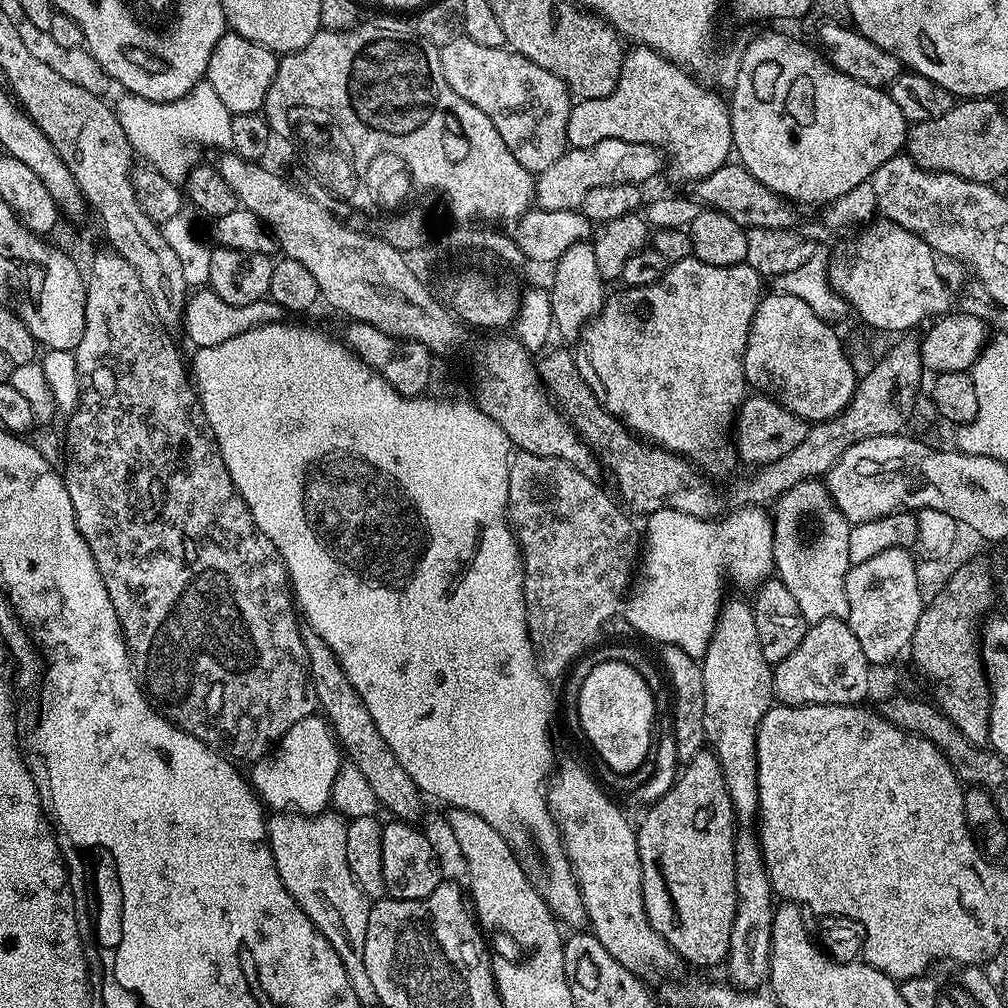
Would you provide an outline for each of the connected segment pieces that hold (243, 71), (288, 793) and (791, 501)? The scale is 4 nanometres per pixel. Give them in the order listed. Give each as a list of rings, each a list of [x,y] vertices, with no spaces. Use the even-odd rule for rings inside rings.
[[[228,30],[210,54],[206,83],[214,86],[214,94],[222,98],[222,106],[226,106],[233,116],[260,112],[266,102],[266,90],[270,90],[270,82],[274,82],[276,77],[277,63],[277,53],[258,42],[250,42],[250,38],[242,38],[242,34]]]
[[[313,714],[294,722],[272,751],[251,765],[250,783],[273,813],[320,814],[329,807],[341,763],[342,749],[327,719]]]
[[[813,478],[786,490],[774,502],[772,521],[772,562],[775,575],[798,602],[798,610],[809,625],[826,618],[845,619],[846,574],[850,562],[850,522],[838,510],[828,493],[827,483]]]

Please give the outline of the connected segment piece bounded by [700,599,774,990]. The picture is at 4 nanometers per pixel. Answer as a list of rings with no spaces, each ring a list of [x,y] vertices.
[[[728,600],[723,601],[720,616],[716,620],[716,629],[710,638],[710,642],[706,646],[704,655],[700,660],[700,669],[702,670],[702,686],[706,690],[706,718],[704,725],[706,726],[706,740],[710,745],[711,751],[716,753],[716,757],[720,760],[722,766],[722,774],[726,778],[726,790],[730,794],[730,802],[732,803],[732,815],[735,816],[737,825],[736,841],[734,842],[734,886],[736,887],[736,913],[734,914],[734,926],[730,930],[730,950],[728,951],[728,959],[726,961],[726,969],[728,968],[727,979],[731,981],[735,987],[741,990],[756,990],[761,987],[768,979],[768,967],[770,966],[770,938],[772,937],[772,913],[774,911],[774,893],[772,883],[768,877],[768,871],[764,865],[762,858],[762,850],[760,849],[760,838],[757,829],[753,827],[757,823],[760,803],[758,802],[758,774],[756,773],[756,728],[760,725],[760,719],[773,707],[774,697],[772,694],[772,670],[773,665],[766,662],[766,658],[762,658],[762,646],[758,646],[758,630],[754,627],[754,614],[752,613],[751,603],[744,600]]]

